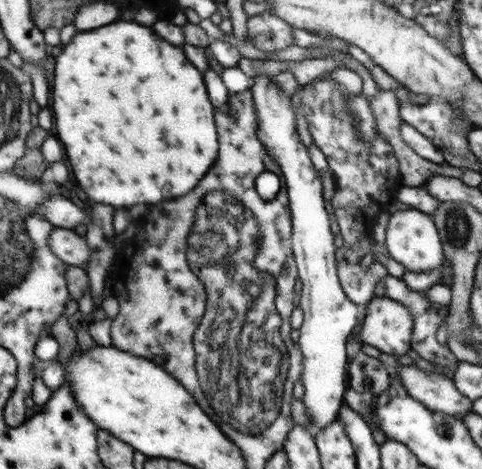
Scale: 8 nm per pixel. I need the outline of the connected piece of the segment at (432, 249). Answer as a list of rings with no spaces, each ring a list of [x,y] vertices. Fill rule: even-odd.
[[[417,209],[398,210],[391,214],[386,229],[388,256],[404,266],[409,272],[427,272],[442,266],[446,260],[439,238],[439,229],[431,215]]]

